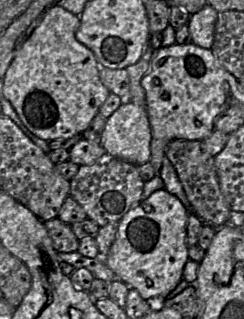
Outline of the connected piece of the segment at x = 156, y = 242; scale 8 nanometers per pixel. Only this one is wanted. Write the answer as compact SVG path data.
M166 189L153 192L118 222L115 240L105 257L107 266L146 301L167 298L183 279L183 269L189 260L186 244L188 215L180 200Z

